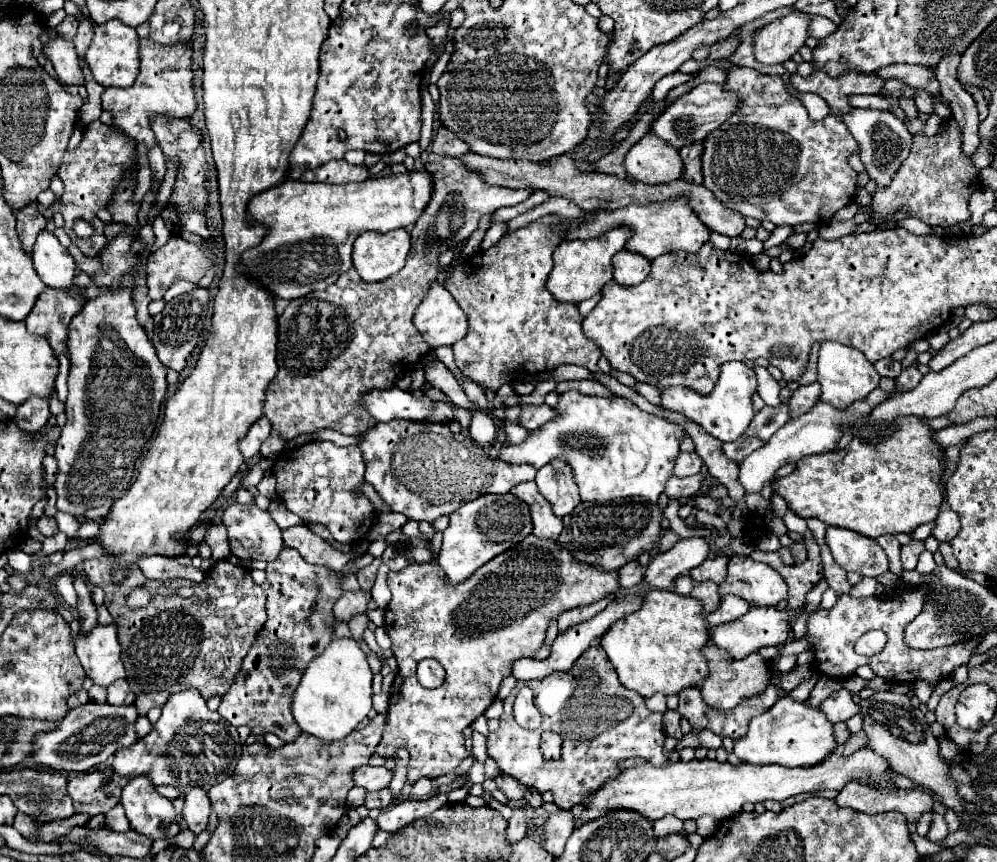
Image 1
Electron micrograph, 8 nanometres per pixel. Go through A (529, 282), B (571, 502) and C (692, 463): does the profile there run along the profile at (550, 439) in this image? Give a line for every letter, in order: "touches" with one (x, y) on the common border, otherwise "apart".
A: touches (653, 413)
B: touches (570, 473)
C: touches (675, 462)

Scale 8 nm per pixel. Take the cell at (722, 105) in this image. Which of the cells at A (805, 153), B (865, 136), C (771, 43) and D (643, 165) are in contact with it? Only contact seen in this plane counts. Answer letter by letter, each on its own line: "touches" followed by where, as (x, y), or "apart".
A: touches (733, 114)
B: apart
C: apart
D: touches (664, 139)

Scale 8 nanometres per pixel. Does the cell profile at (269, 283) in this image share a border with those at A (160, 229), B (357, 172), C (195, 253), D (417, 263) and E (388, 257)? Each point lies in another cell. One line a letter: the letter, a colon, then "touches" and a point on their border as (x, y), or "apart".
A: apart
B: touches (332, 183)
C: apart
D: touches (430, 193)
E: touches (368, 231)

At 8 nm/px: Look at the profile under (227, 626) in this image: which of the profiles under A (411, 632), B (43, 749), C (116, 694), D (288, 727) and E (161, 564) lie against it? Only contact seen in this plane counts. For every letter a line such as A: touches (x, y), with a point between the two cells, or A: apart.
A: apart
B: touches (136, 710)
C: touches (132, 690)
D: touches (253, 640)
E: touches (156, 579)

